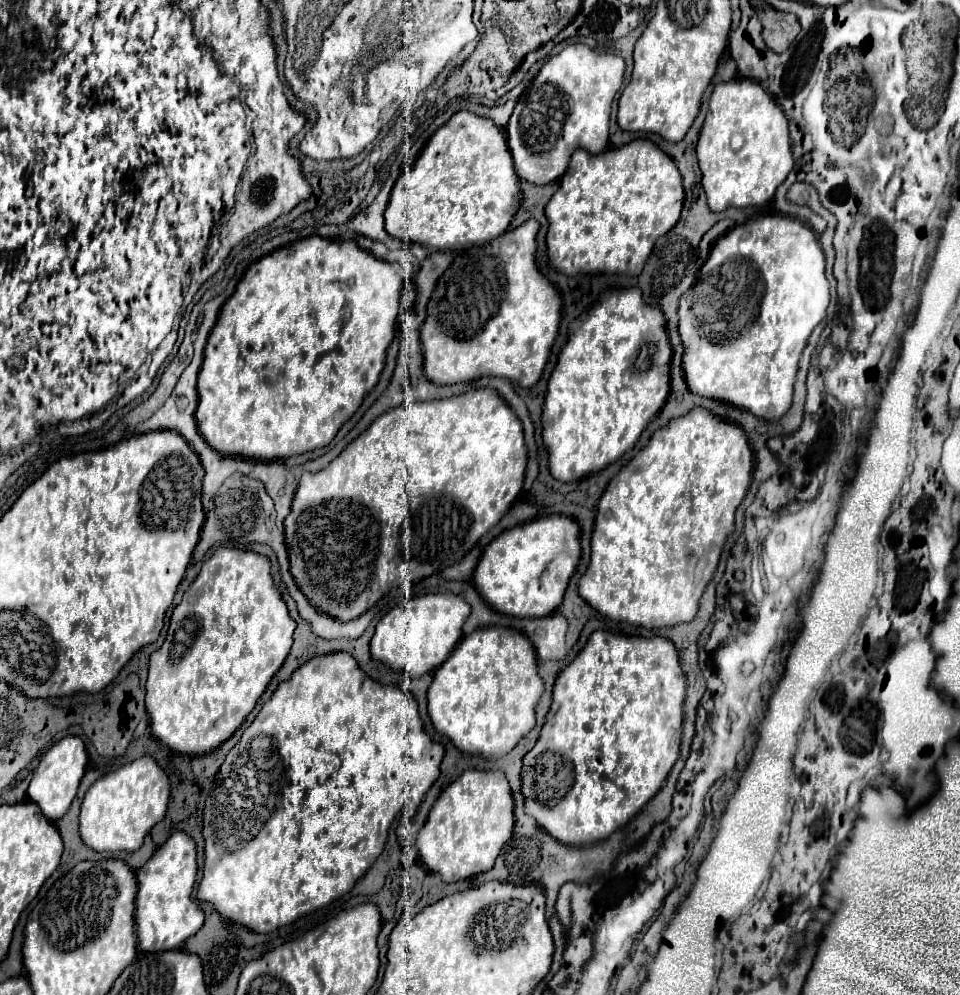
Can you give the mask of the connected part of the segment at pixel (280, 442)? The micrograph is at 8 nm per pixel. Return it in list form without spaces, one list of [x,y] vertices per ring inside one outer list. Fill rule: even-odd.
[[[319,235],[299,239],[291,245],[285,245],[281,249],[273,251],[267,257],[255,261],[251,265],[251,269],[245,273],[245,277],[241,279],[241,283],[237,285],[235,293],[221,307],[219,319],[205,345],[205,361],[203,361],[203,369],[199,373],[199,383],[197,383],[199,405],[195,411],[195,419],[197,419],[197,427],[199,427],[201,435],[207,439],[207,443],[221,455],[237,455],[237,457],[245,457],[245,459],[263,459],[263,461],[301,455],[301,453],[329,445],[331,439],[341,429],[341,425],[353,417],[353,413],[361,405],[363,397],[369,391],[373,391],[375,385],[379,383],[379,375],[385,367],[387,349],[395,337],[395,325],[397,325],[397,315],[399,315],[399,297],[401,297],[405,279],[407,279],[407,271],[399,263],[387,263],[383,259],[377,259],[371,253],[363,251],[351,239],[337,241],[337,239],[323,239]]]

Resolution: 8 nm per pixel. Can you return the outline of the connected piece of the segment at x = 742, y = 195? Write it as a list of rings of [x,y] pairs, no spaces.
[[[737,77],[715,85],[697,143],[697,159],[711,211],[721,213],[729,207],[763,207],[771,203],[777,187],[795,165],[783,109],[753,79]]]

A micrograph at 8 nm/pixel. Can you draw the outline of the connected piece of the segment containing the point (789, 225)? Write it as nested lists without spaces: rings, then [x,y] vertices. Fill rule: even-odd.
[[[773,213],[747,219],[743,225],[727,231],[713,245],[693,289],[679,301],[679,333],[685,347],[683,371],[689,389],[695,395],[747,409],[755,417],[779,419],[791,405],[799,355],[813,329],[825,319],[827,305],[825,257],[817,233],[807,223]]]

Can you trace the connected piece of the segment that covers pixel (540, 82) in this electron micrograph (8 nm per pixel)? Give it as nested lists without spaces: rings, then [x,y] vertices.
[[[581,43],[565,47],[559,55],[549,59],[541,67],[527,95],[521,101],[517,101],[515,111],[507,125],[507,143],[515,161],[517,175],[533,185],[547,185],[551,181],[559,181],[575,149],[583,147],[589,153],[605,151],[609,145],[611,103],[623,83],[623,75],[625,75],[625,61],[621,57],[609,55],[609,53],[603,53],[603,55],[595,53],[593,49]]]

